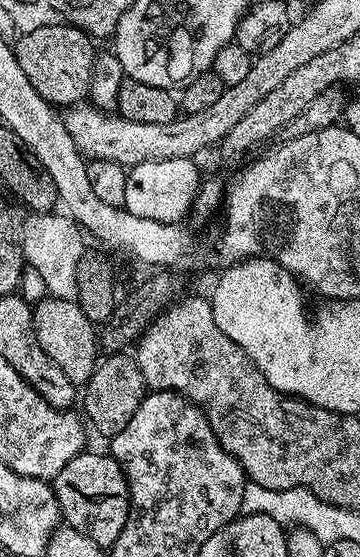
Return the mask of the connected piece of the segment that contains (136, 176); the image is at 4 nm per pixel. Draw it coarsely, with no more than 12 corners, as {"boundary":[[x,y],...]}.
{"boundary":[[193,159],[128,168],[124,208],[180,224],[203,175]]}

